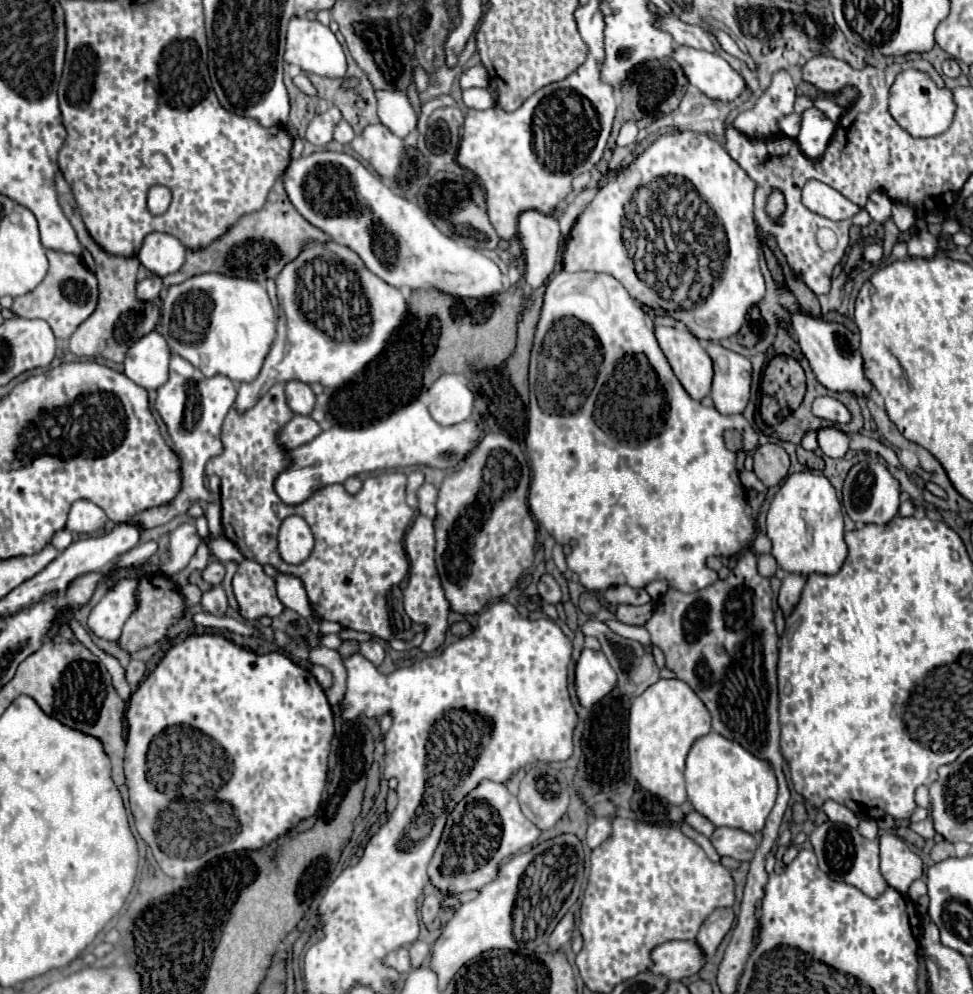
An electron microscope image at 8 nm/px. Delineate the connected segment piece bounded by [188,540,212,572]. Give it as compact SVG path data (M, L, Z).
M202 540L202 544L198 546L196 554L192 556L192 560L190 560L190 564L188 564L188 570L190 570L190 572L194 572L194 570L202 570L202 568L210 562L210 556L212 556L212 552L210 552L208 544Z

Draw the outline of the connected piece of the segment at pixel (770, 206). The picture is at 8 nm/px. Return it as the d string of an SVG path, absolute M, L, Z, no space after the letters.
M772 190L768 196L768 204L766 204L766 214L774 220L778 220L782 216L782 210L786 210L786 202L782 198L780 190Z

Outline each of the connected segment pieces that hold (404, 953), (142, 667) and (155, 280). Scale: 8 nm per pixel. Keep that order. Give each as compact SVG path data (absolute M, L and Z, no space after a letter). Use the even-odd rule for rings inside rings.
M398 948L398 950L394 950L394 952L390 952L386 958L384 958L384 964L386 966L390 966L390 968L394 968L396 972L400 972L400 974L406 974L406 972L410 972L410 956L408 956L408 950L406 948Z
M132 660L130 666L126 668L126 678L128 678L128 684L130 684L132 692L138 688L140 680L144 678L144 672L146 672L146 664L140 662L140 660Z
M150 276L136 286L136 296L140 302L154 302L160 296L160 290L162 290L162 278Z

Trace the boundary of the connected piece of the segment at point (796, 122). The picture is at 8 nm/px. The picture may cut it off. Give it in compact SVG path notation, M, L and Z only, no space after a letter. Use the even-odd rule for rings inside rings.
M788 114L786 118L782 118L778 122L780 130L790 136L790 138L796 138L798 136L798 130L800 130L800 114Z

